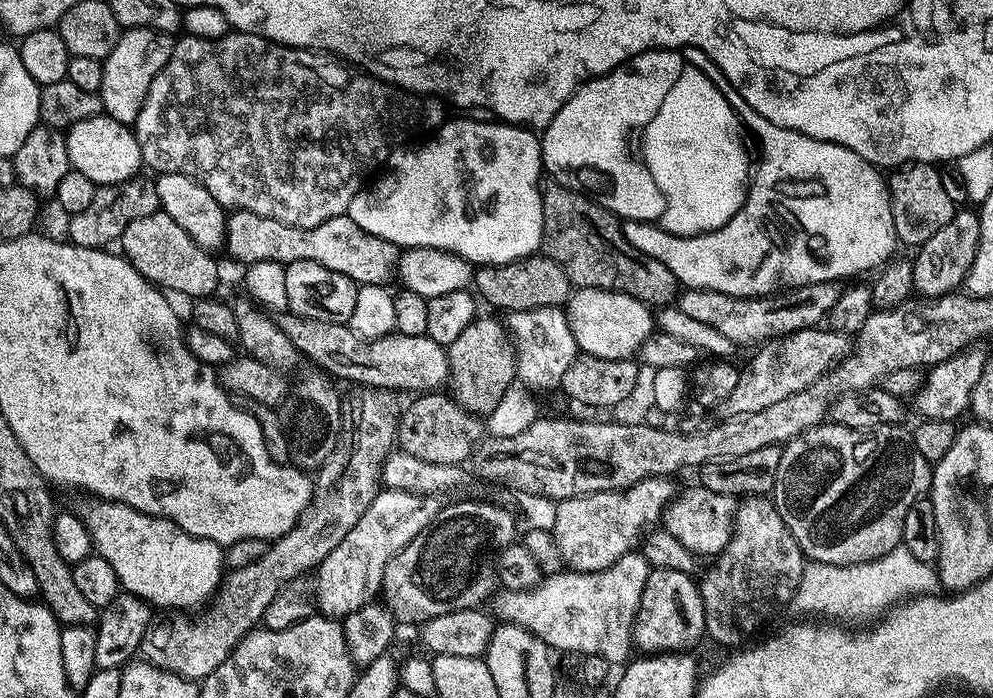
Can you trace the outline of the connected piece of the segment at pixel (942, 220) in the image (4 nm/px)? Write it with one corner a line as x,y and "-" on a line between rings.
916,162
903,170
893,171
886,183
888,192
892,195
896,239
901,245
924,244
930,234
938,234
938,230
942,230
942,226
946,226
946,222
950,222
957,214
958,206
946,195
942,186
939,167

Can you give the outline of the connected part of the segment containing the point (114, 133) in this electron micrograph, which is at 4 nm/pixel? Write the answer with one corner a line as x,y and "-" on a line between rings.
106,114
86,118
86,122
74,122
74,126
67,129
64,141
69,165
86,174
86,178
97,186
126,182
141,171
140,147
135,131

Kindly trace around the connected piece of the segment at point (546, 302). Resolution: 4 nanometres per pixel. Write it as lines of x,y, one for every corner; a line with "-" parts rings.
543,254
523,256
508,264
485,264
474,272
475,295
490,307
501,308
505,314
567,305
573,291
574,285
566,278
562,266

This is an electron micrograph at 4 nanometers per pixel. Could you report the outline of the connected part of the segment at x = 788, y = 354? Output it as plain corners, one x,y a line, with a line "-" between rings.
827,326
803,328
791,332
789,336
777,336
774,340
761,343
756,357
741,371
738,384
730,396
719,405
724,416
734,414
754,414
754,410
766,410
766,406
774,406
774,402
782,402
782,398
790,398
790,394
798,394
798,390
811,388
819,384
850,352
849,337
842,332
834,332

